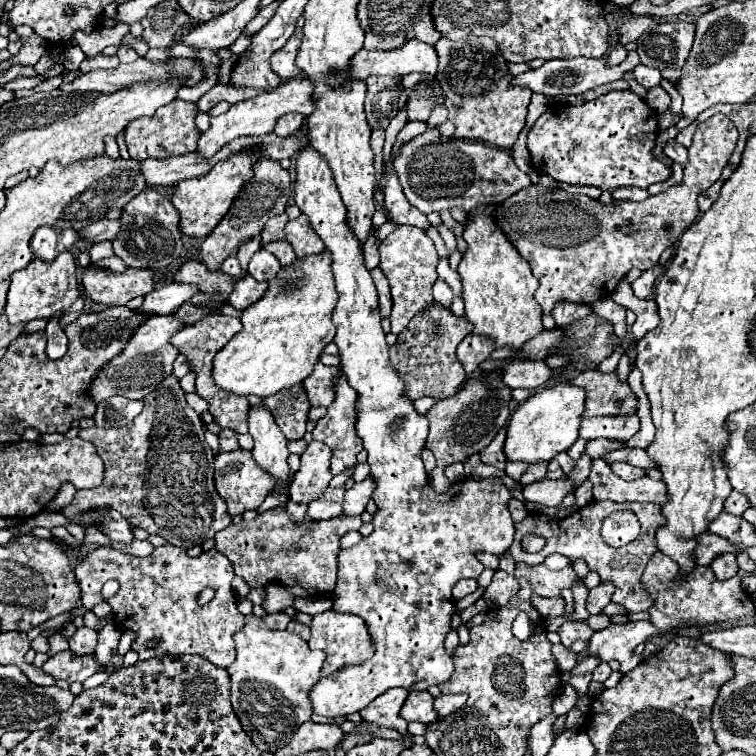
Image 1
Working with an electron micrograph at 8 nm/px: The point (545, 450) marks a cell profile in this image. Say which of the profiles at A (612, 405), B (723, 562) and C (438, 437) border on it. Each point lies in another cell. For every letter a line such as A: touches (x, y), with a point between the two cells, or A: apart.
A: touches (585, 395)
B: apart
C: touches (508, 418)

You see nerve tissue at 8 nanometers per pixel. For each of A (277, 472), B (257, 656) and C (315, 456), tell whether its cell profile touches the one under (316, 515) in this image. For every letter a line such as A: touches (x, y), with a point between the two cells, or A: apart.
A: apart
B: apart
C: touches (318, 497)

